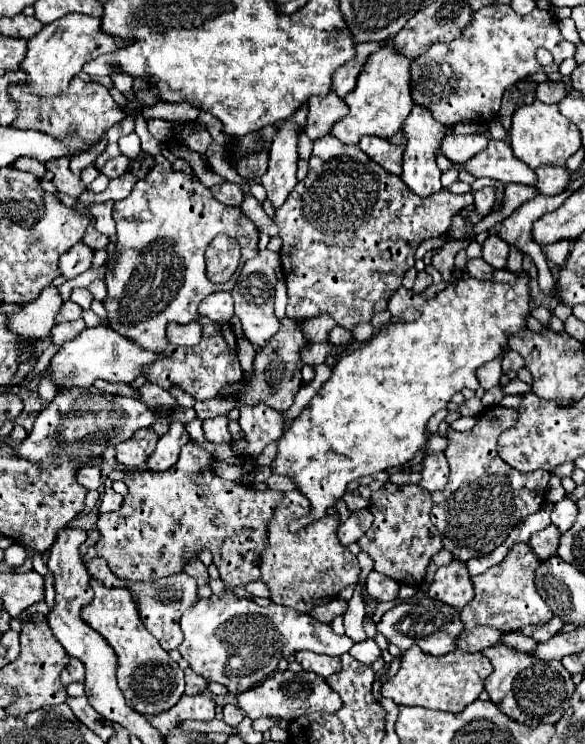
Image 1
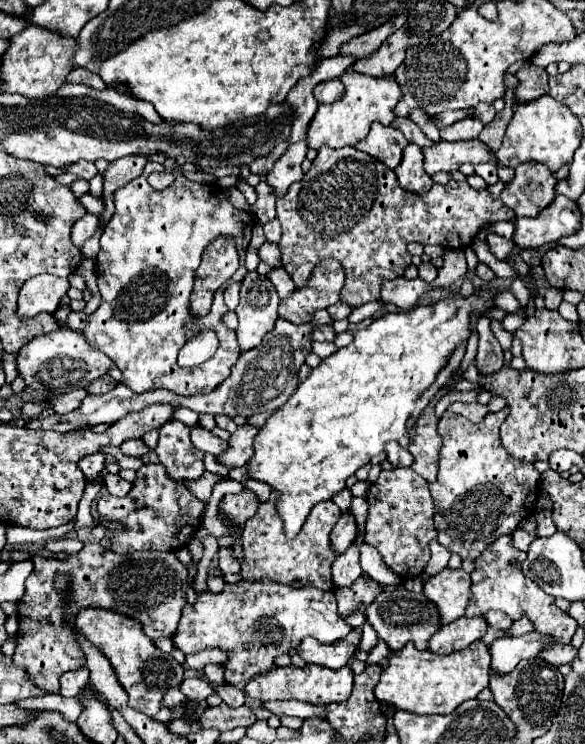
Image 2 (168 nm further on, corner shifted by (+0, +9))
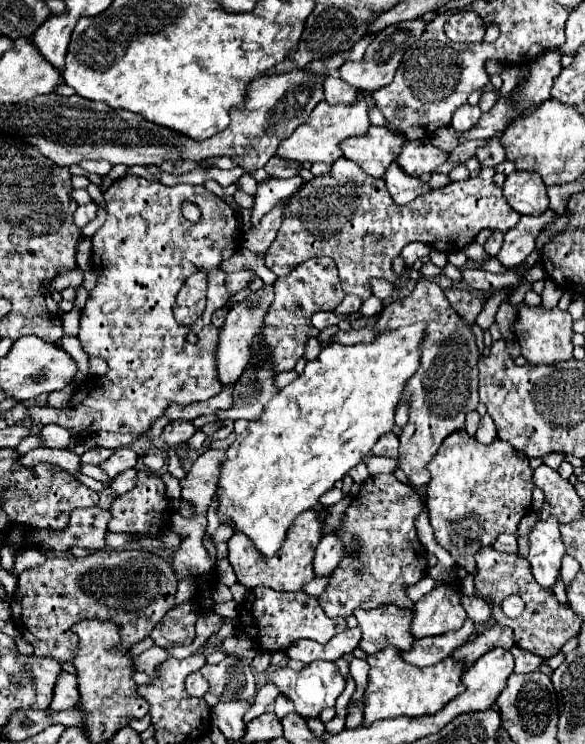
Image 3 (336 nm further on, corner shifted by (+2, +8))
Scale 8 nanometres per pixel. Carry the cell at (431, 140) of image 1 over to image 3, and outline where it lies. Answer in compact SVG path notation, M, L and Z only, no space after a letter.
M397 163L385 171L383 181L387 183L387 191L397 205L407 205L415 197L419 197L431 189L429 183L423 183L417 177L409 177L409 175L401 173L401 169L397 169Z

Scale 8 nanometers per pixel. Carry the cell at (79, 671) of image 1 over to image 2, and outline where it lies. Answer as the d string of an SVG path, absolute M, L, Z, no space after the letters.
M77 668L69 670L61 676L61 696L77 696L77 692L87 686L89 682L89 670L87 668Z

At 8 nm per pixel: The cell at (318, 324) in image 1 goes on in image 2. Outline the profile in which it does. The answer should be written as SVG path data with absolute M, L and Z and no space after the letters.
M337 302L335 306L329 306L327 312L329 312L329 316L333 320L341 320L341 318L347 318L351 314L351 306L349 304L343 304L343 302Z

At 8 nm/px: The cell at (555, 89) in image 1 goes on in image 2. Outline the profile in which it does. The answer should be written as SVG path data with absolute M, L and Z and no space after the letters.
M527 64L517 72L517 78L521 80L521 84L515 88L519 102L531 102L549 94L549 74L545 72L545 68Z

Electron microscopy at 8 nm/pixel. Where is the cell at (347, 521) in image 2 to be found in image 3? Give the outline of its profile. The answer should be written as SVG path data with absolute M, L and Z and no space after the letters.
M333 533L325 535L315 549L315 559L313 559L315 575L329 577L341 559L343 559L343 543Z

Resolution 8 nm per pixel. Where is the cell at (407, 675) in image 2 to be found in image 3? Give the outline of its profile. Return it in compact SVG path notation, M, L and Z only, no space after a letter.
M381 649L375 655L365 659L369 663L369 681L363 697L363 725L371 725L379 719L391 717L417 717L417 715L433 715L441 711L453 697L465 691L461 685L463 665L455 663L451 657L443 659L433 667L415 667L401 661L401 653L397 649Z

